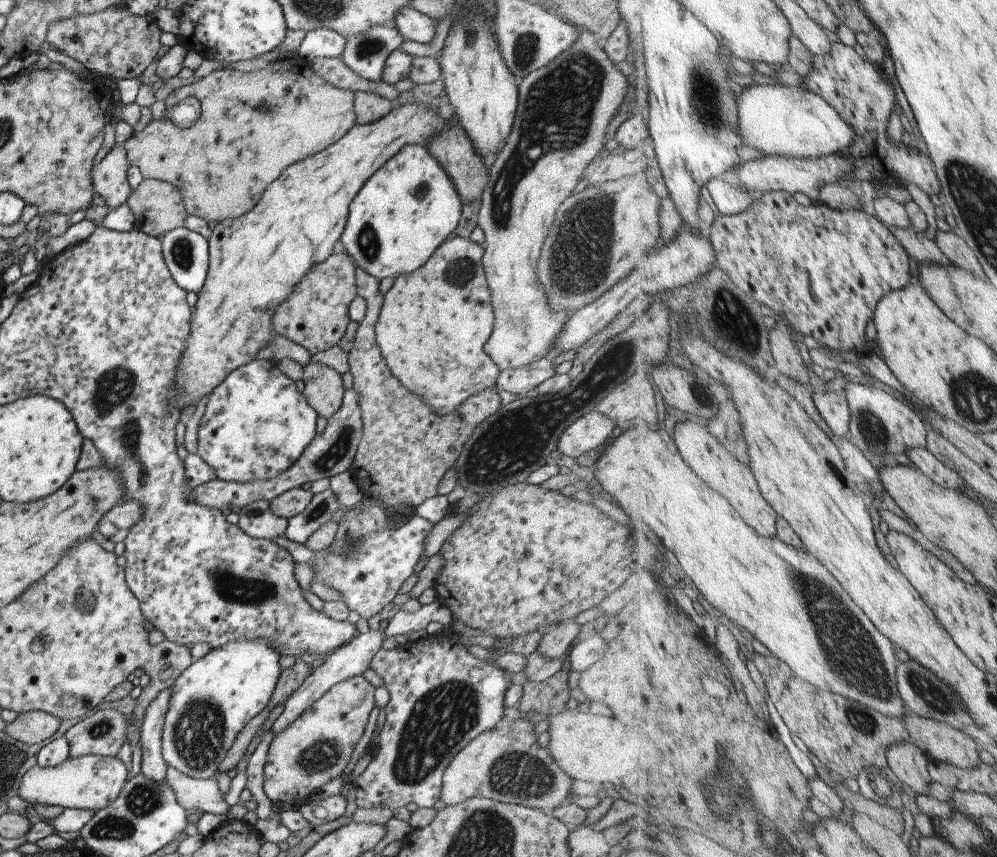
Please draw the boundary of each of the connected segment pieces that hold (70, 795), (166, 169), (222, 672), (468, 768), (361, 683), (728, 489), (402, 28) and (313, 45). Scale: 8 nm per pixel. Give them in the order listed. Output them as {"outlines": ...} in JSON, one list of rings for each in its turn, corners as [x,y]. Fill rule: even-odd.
{"outlines":[[[[92,754],[75,758],[68,756],[57,766],[42,767],[35,764],[27,769],[21,776],[16,795],[30,806],[57,805],[61,808],[102,809],[108,805],[107,802],[117,798],[127,773],[125,765],[117,757]]],[[[279,59],[277,62],[271,64],[266,69],[259,69],[259,70],[251,70],[249,72],[239,72],[235,70],[230,69],[220,69],[218,71],[212,71],[208,73],[206,76],[203,76],[197,82],[191,82],[191,84],[187,84],[185,86],[179,87],[177,89],[168,90],[166,97],[164,100],[162,100],[165,108],[171,109],[172,106],[177,104],[180,100],[183,100],[183,98],[189,98],[189,96],[193,96],[193,98],[197,99],[197,102],[200,104],[200,114],[197,120],[189,125],[187,128],[179,128],[177,126],[174,126],[171,121],[167,118],[162,118],[160,120],[154,120],[152,119],[149,121],[149,123],[140,131],[137,133],[132,133],[125,141],[121,143],[121,146],[124,148],[124,151],[126,152],[126,159],[129,165],[136,166],[139,169],[139,172],[141,173],[141,176],[143,179],[157,179],[160,181],[165,181],[168,183],[171,183],[182,196],[182,205],[185,207],[185,210],[188,214],[198,216],[199,218],[203,218],[203,220],[206,221],[206,224],[220,224],[222,220],[233,220],[235,217],[238,217],[239,215],[242,215],[244,212],[247,212],[258,200],[260,197],[260,194],[263,192],[263,189],[281,174],[282,170],[285,170],[287,166],[290,164],[293,164],[294,162],[297,162],[298,160],[303,160],[305,157],[311,156],[312,154],[315,154],[316,152],[319,152],[320,150],[323,150],[324,148],[327,148],[330,144],[333,144],[336,140],[339,140],[347,131],[350,130],[350,128],[355,124],[354,122],[354,106],[352,103],[352,100],[354,99],[354,92],[349,89],[340,89],[333,87],[331,84],[327,83],[323,79],[323,77],[320,77],[317,73],[314,73],[310,67],[303,67],[303,64],[288,64],[287,60]]],[[[255,637],[228,642],[209,650],[198,659],[193,659],[192,663],[182,670],[182,674],[173,681],[169,689],[160,736],[160,751],[167,766],[172,766],[177,772],[192,779],[214,778],[218,764],[224,759],[239,731],[269,702],[269,696],[275,690],[275,682],[281,671],[277,665],[279,656],[278,650],[263,641],[262,637]]],[[[520,718],[507,728],[479,733],[449,761],[442,774],[440,799],[445,805],[481,796],[492,801],[531,806],[549,812],[566,802],[570,779],[552,759],[547,748],[538,746],[533,735],[537,719]]],[[[362,675],[348,678],[328,688],[286,729],[273,736],[262,769],[262,789],[270,802],[289,802],[299,807],[313,790],[339,776],[351,756],[353,746],[365,732],[367,716],[374,707],[374,686]]],[[[677,422],[673,430],[673,438],[683,452],[683,458],[689,460],[689,464],[703,476],[705,482],[709,482],[717,492],[721,492],[727,500],[737,509],[737,512],[757,530],[763,532],[765,536],[775,536],[777,534],[777,512],[771,508],[771,504],[763,498],[759,484],[753,476],[753,470],[747,464],[737,462],[737,458],[709,432],[707,424],[701,422]]],[[[401,7],[395,12],[392,24],[402,37],[420,43],[430,41],[435,27],[427,15],[417,12],[411,7]]],[[[319,27],[312,28],[305,32],[297,55],[300,57],[309,57],[310,54],[324,57],[340,58],[342,46],[344,45],[344,36],[336,30]]]]}

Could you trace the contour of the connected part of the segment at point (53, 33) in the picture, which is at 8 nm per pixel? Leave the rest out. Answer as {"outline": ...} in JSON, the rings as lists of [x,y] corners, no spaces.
{"outline":[[[119,4],[98,13],[54,21],[45,32],[45,40],[55,50],[82,64],[91,74],[118,81],[137,78],[151,64],[161,45],[160,34],[153,18],[132,15],[124,4]]]}

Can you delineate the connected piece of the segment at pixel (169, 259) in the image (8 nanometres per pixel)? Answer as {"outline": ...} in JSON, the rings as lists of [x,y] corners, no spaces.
{"outline":[[[185,227],[170,230],[159,239],[162,257],[171,278],[185,292],[197,294],[207,272],[208,242]]]}

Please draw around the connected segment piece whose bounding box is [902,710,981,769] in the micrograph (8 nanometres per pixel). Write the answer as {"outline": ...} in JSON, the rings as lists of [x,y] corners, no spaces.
{"outline":[[[909,710],[902,720],[911,740],[927,752],[931,760],[963,769],[981,764],[976,739],[967,736],[961,730],[946,722],[916,715]]]}

